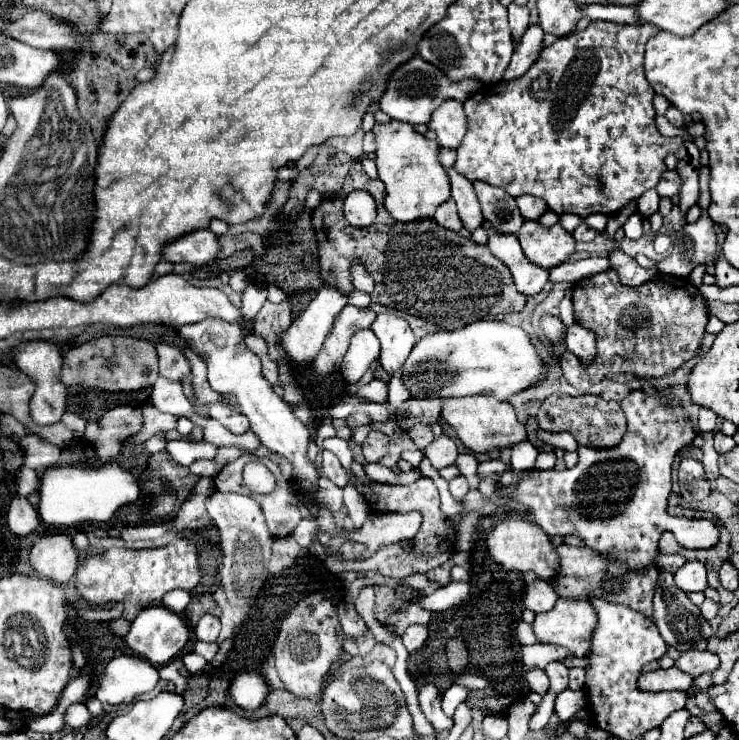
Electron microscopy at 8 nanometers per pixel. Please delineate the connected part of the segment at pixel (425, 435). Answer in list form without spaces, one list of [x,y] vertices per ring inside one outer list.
[[[416,424],[412,428],[412,440],[418,444],[418,448],[426,448],[428,444],[434,442],[434,434],[432,434],[432,426],[430,424]]]

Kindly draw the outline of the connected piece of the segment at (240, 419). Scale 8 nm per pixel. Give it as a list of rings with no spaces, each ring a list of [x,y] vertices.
[[[216,402],[216,404],[210,406],[208,414],[210,414],[212,418],[216,418],[222,426],[226,426],[226,428],[228,428],[230,432],[234,432],[234,434],[244,434],[244,432],[250,428],[246,416],[242,416],[242,414],[238,412],[238,408],[230,408],[228,404]]]

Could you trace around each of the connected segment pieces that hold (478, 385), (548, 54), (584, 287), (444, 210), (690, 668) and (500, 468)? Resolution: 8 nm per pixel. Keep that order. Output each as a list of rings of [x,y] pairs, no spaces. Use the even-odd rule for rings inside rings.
[[[480,320],[454,332],[434,332],[424,336],[410,352],[406,364],[388,382],[388,402],[398,406],[408,398],[452,398],[452,396],[494,396],[508,400],[512,394],[544,378],[544,366],[530,336],[518,328],[496,320]],[[430,364],[434,372],[430,372]]]
[[[596,20],[590,22],[584,30],[568,34],[564,38],[558,38],[552,46],[546,46],[538,60],[530,66],[530,70],[520,76],[518,80],[512,80],[510,84],[484,84],[474,96],[470,96],[464,102],[464,112],[468,118],[468,126],[466,126],[466,134],[462,144],[458,146],[458,158],[456,158],[456,170],[460,174],[464,174],[468,180],[484,180],[488,184],[500,186],[504,188],[510,196],[522,196],[522,194],[532,194],[542,198],[550,210],[554,210],[556,214],[564,214],[564,212],[572,212],[578,214],[582,218],[586,218],[588,214],[594,212],[602,212],[606,216],[616,214],[618,210],[622,210],[626,204],[630,202],[638,202],[640,196],[650,190],[656,188],[662,174],[668,170],[664,164],[664,158],[670,152],[676,152],[684,140],[674,136],[674,138],[666,138],[658,132],[656,128],[656,112],[652,106],[652,98],[654,98],[654,90],[650,88],[650,82],[644,76],[644,44],[646,40],[656,34],[652,32],[654,26],[644,24],[644,26],[628,26],[628,24],[616,24],[616,22],[604,22],[604,20]]]
[[[610,270],[596,274],[592,278],[586,278],[578,284],[574,284],[572,294],[574,304],[574,316],[576,322],[590,328],[596,334],[596,356],[588,364],[582,364],[574,354],[564,352],[560,360],[560,368],[564,372],[564,378],[574,386],[580,388],[580,392],[586,392],[592,384],[600,382],[602,378],[614,376],[618,372],[630,372],[636,374],[640,380],[660,380],[672,376],[684,362],[700,354],[700,344],[706,332],[708,324],[708,306],[704,296],[696,286],[692,286],[686,278],[674,278],[658,274],[652,280],[640,284],[640,286],[624,286],[622,282],[612,284],[610,282]],[[626,356],[626,364],[622,366],[608,366],[614,362],[614,358]]]
[[[452,198],[446,200],[446,202],[436,210],[434,220],[436,220],[440,226],[448,228],[448,230],[454,230],[454,232],[460,232],[460,230],[462,230],[462,222],[460,222],[460,216],[458,216],[458,212],[456,212],[456,204],[454,204]]]
[[[688,650],[680,654],[676,666],[694,678],[700,674],[712,674],[720,666],[720,660],[710,650]]]
[[[488,460],[488,462],[480,464],[480,476],[492,476],[492,474],[496,474],[496,480],[498,480],[504,470],[506,470],[506,464],[502,460]]]

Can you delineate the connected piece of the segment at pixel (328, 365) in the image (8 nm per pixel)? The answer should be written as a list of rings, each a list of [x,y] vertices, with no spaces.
[[[344,306],[342,312],[336,316],[334,326],[326,338],[322,356],[316,358],[312,364],[312,372],[316,376],[326,376],[340,368],[344,350],[350,344],[350,338],[364,328],[370,328],[376,318],[376,312],[372,308],[358,308],[358,306]]]

